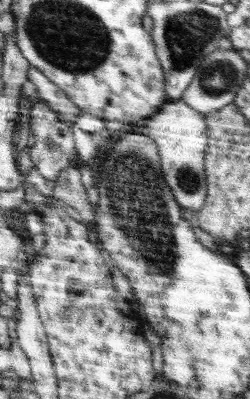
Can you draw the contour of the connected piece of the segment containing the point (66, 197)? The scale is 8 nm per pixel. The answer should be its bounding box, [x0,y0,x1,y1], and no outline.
[54,167,96,225]

